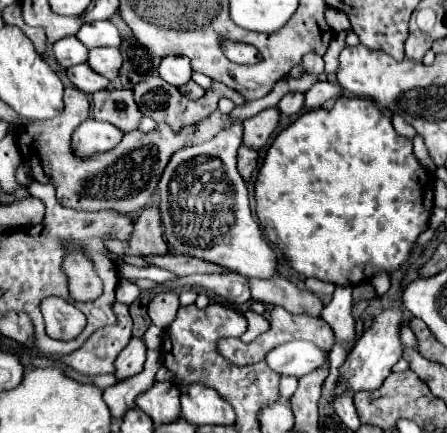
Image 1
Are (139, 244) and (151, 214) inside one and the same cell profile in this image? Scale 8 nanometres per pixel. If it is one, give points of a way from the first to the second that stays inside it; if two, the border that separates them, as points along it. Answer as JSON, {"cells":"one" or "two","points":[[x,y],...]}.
{"cells":"one","points":[[142,228]]}

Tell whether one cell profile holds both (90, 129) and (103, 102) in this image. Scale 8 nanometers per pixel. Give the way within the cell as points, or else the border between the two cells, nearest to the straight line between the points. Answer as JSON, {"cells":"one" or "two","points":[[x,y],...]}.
{"cells":"two","points":[[91,116],[98,121],[112,123],[112,125],[118,127],[125,134]]}

